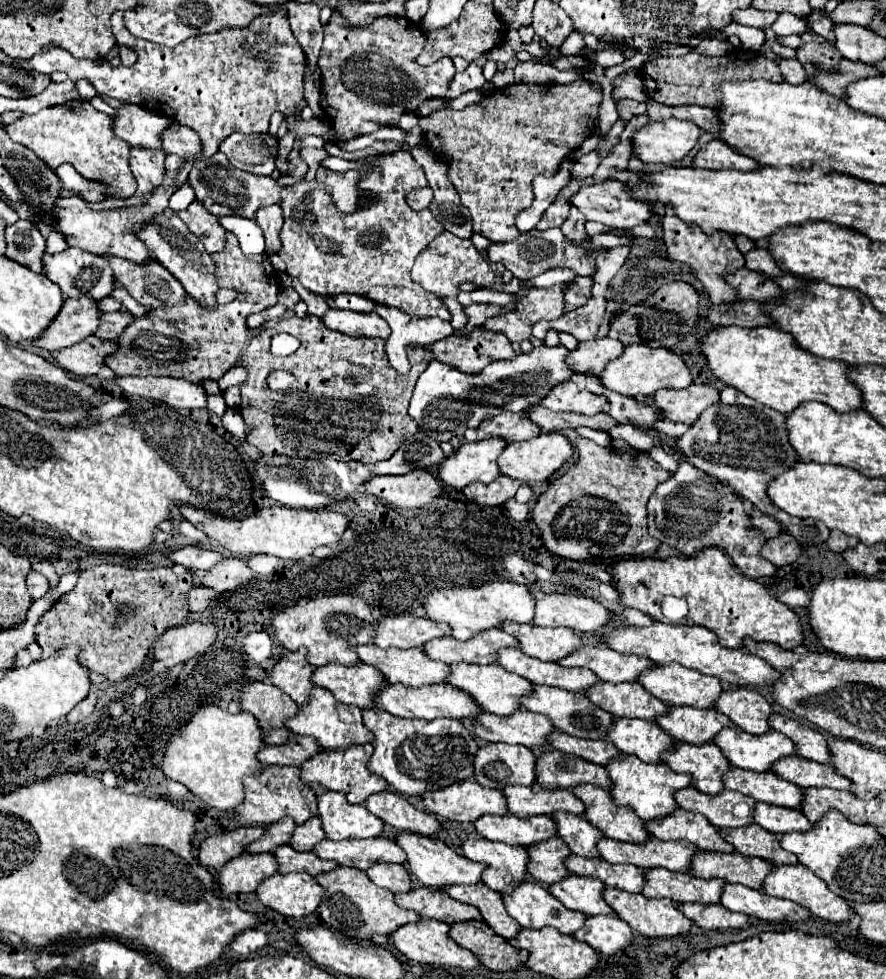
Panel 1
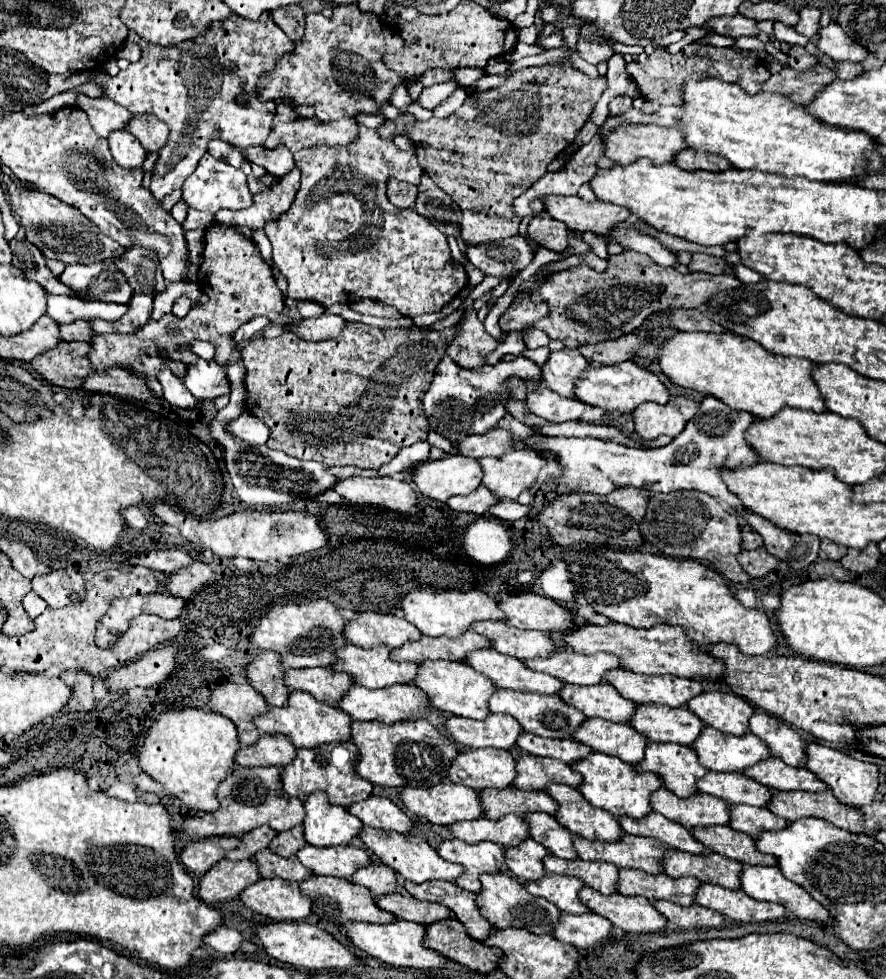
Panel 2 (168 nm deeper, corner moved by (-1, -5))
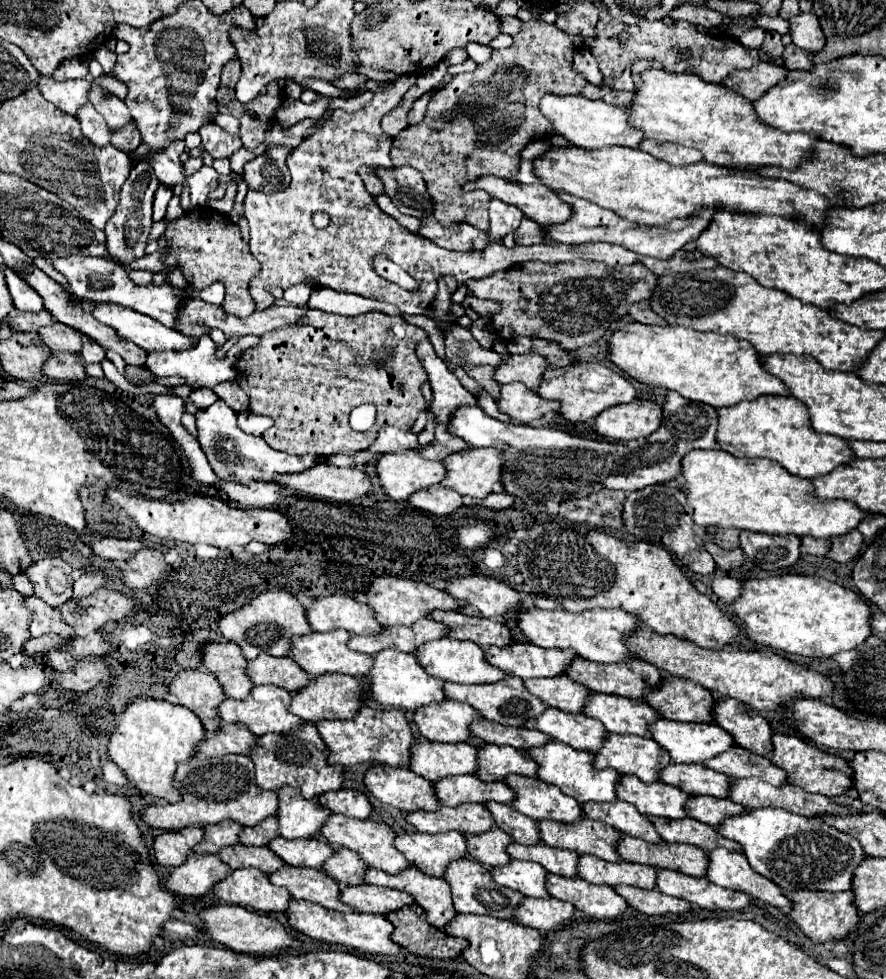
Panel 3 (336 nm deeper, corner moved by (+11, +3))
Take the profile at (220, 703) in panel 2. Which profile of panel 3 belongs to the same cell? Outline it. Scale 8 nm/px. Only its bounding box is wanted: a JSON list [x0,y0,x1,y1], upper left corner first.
[170,670,226,734]

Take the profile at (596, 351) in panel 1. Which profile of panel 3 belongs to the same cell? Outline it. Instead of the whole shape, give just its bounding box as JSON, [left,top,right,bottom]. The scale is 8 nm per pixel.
[494,352,548,390]

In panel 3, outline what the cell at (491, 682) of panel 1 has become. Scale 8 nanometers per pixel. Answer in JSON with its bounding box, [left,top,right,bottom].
[366,650,446,710]

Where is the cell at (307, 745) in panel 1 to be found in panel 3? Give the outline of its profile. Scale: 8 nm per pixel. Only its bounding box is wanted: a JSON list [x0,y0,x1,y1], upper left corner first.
[198,724,256,758]

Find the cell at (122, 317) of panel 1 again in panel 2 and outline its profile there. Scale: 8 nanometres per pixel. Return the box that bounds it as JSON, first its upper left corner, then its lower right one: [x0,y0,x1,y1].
[60,320,92,342]

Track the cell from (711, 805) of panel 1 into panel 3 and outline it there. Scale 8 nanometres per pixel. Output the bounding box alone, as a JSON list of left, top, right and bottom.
[616,776,690,818]

